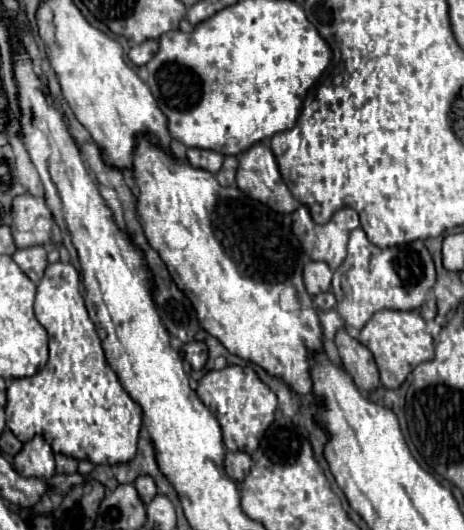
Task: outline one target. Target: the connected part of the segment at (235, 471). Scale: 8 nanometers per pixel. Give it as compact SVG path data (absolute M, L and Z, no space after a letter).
M226 452L224 468L232 480L242 482L252 468L252 458L246 452Z

